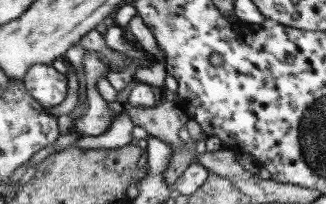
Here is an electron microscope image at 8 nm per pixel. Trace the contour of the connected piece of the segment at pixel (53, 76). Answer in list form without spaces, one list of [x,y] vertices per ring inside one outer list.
[[[57,64],[30,67],[23,85],[26,94],[46,109],[61,105],[68,93],[68,77]]]

